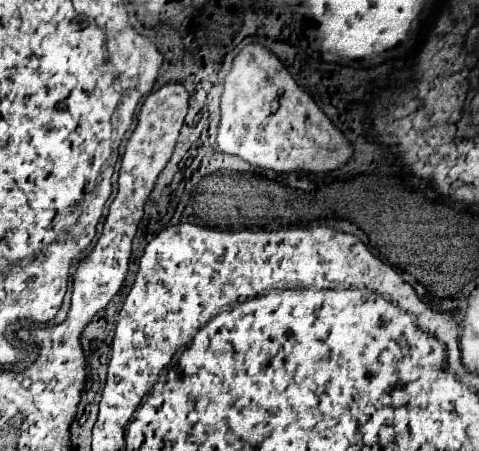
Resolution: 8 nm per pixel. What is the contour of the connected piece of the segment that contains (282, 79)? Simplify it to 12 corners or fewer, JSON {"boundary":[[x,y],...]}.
{"boundary":[[260,44],[234,60],[216,150],[334,172],[346,136]]}

